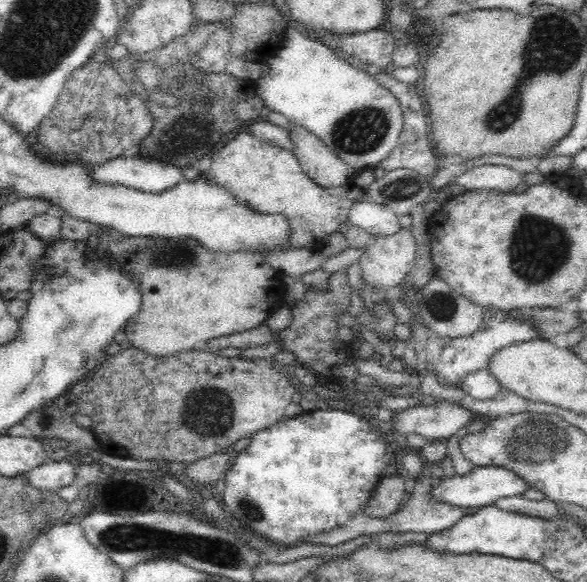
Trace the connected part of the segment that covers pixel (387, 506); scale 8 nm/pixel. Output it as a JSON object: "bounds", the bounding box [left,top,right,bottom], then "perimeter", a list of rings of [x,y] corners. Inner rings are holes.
{"bounds":[363,474,409,519],"perimeter":[[[404,474],[384,475],[378,481],[370,500],[363,508],[364,513],[380,519],[395,513],[404,502],[404,497],[409,496],[404,487],[404,481]]]}

